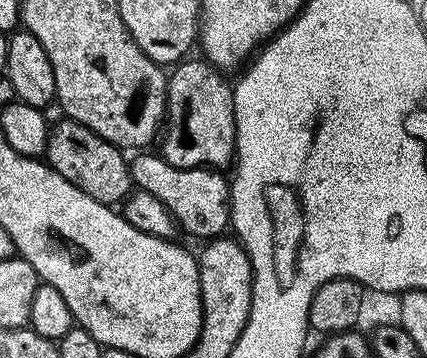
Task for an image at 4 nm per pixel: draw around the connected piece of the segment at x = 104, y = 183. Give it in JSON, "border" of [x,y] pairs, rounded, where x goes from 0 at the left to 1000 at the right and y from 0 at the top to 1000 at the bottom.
{"border":[[[169,335],[141,338],[115,352],[103,450],[122,475],[138,480],[148,503],[166,503],[176,525],[204,536],[204,547],[232,559],[244,575],[265,581],[276,573],[272,564],[290,567],[314,528],[295,422],[194,346]]]}

